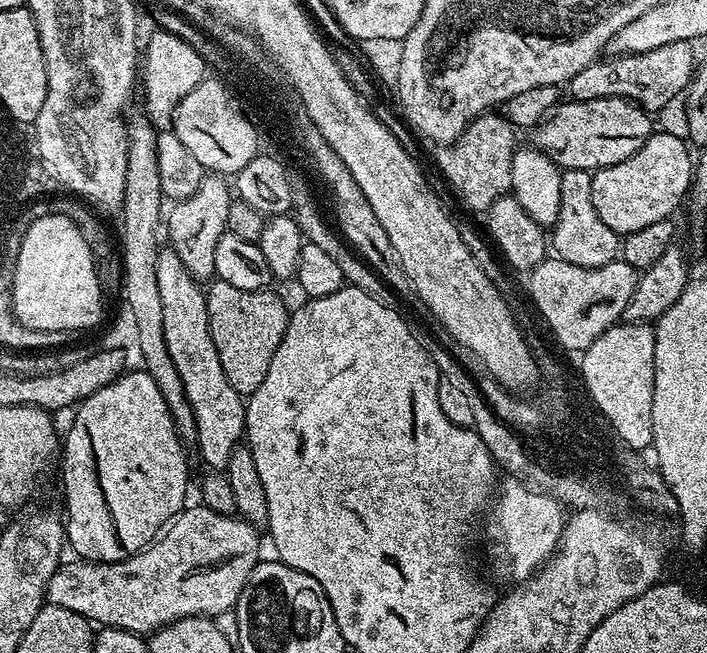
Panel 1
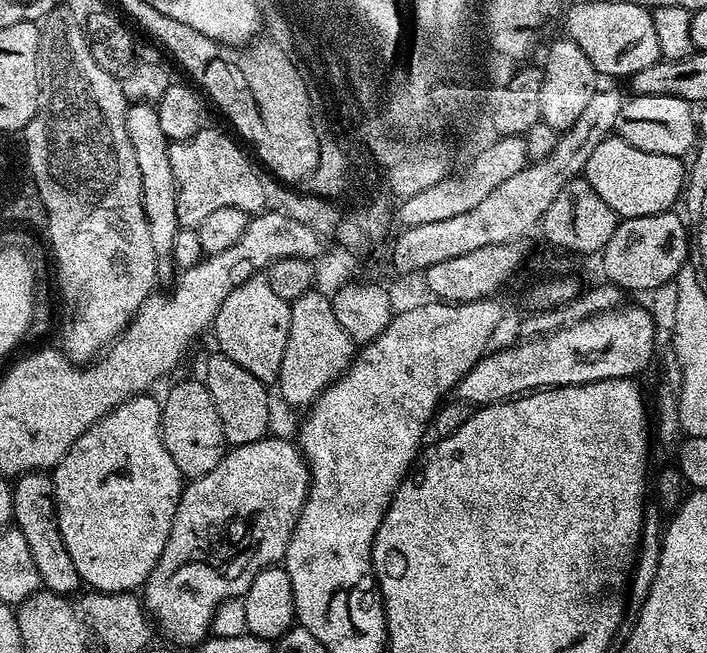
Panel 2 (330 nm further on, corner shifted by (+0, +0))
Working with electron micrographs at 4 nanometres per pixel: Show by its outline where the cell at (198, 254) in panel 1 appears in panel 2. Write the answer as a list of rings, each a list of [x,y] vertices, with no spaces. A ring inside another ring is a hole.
[[[204,126],[200,131],[193,132],[183,140],[173,140],[168,145],[170,170],[174,170],[176,197],[178,198],[178,222],[182,228],[199,228],[211,212],[222,210],[225,206],[234,206],[249,214],[259,213],[265,207],[265,191],[262,190],[261,180],[255,173],[257,165],[250,159],[249,153],[227,131],[225,132]]]

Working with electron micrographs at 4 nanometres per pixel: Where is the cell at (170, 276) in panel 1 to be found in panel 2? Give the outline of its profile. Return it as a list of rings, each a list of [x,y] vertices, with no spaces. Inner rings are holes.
[[[129,103],[126,130],[130,134],[130,144],[134,146],[134,158],[138,158],[138,171],[142,174],[142,206],[144,217],[150,226],[150,238],[154,242],[154,250],[157,257],[171,257],[174,238],[181,227],[178,222],[178,198],[176,197],[174,170],[170,170],[169,138],[166,134],[162,134],[158,114],[151,103]]]

